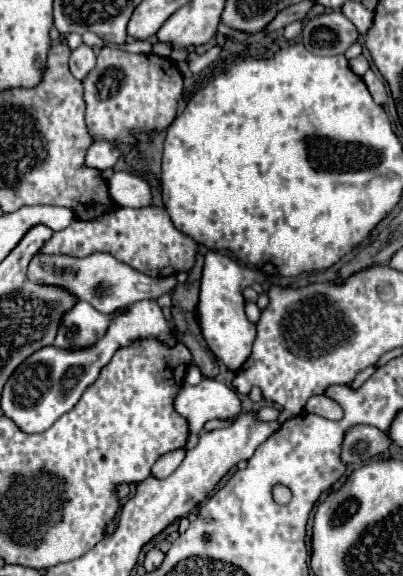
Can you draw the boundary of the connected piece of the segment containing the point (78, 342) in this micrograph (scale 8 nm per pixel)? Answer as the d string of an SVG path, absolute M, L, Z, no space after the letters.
M78 300L60 320L60 328L54 340L54 346L58 348L86 348L86 344L94 344L102 332L106 332L106 324L110 324L110 314L100 314L90 304Z

